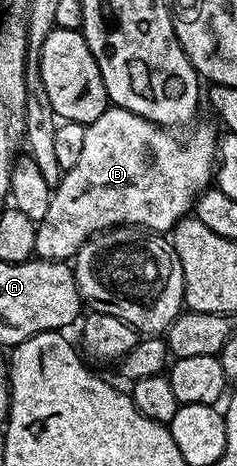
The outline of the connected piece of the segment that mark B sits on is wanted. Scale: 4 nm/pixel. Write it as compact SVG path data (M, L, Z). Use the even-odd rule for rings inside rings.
M111 106L104 114L97 116L97 120L93 120L87 126L85 144L81 147L81 157L78 158L77 164L73 164L71 170L64 173L59 185L54 187L49 212L45 212L43 219L36 225L35 254L45 262L67 262L74 259L76 252L82 248L87 239L99 233L100 230L106 230L113 226L137 226L144 230L154 230L156 232L174 231L175 225L192 213L196 197L208 189L213 182L213 163L217 158L217 133L215 134L215 130L211 126L198 126L194 127L196 130L188 138L178 138L175 135L178 133L174 129L158 126L157 123L145 120L128 110L123 110L120 106Z

